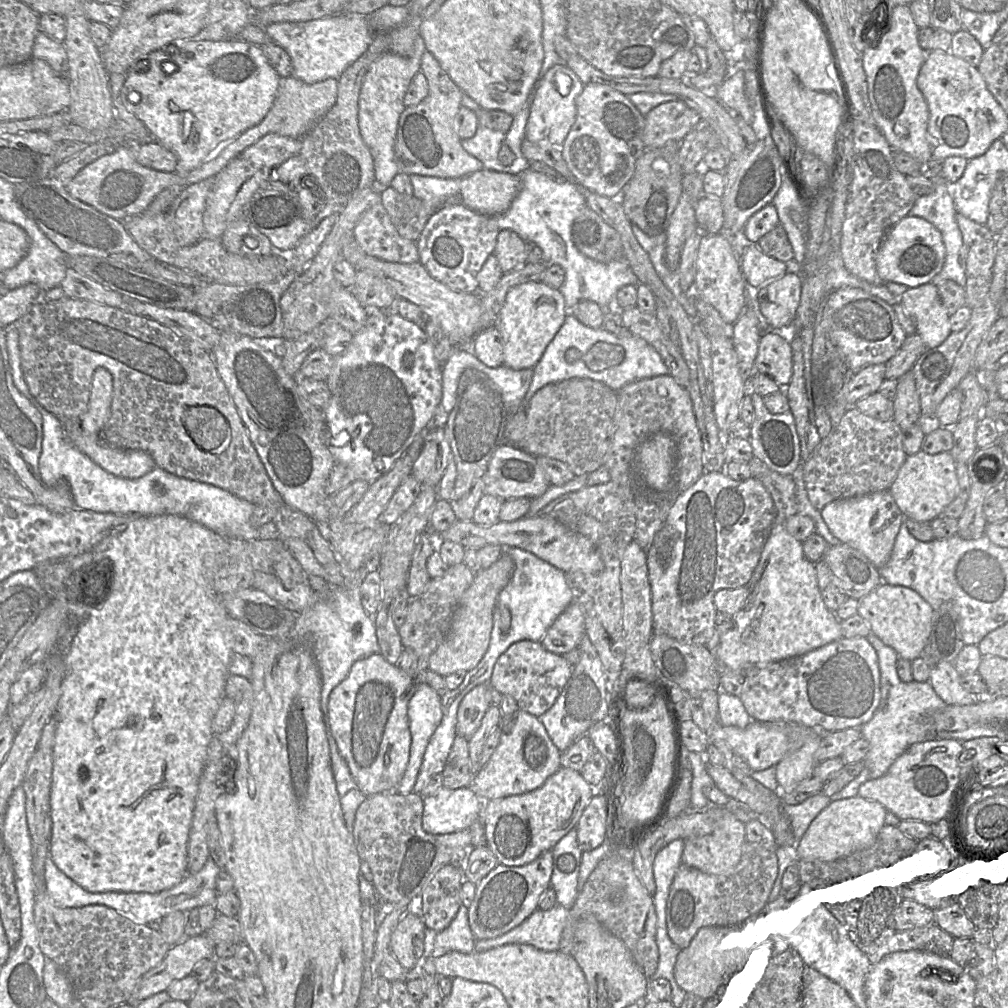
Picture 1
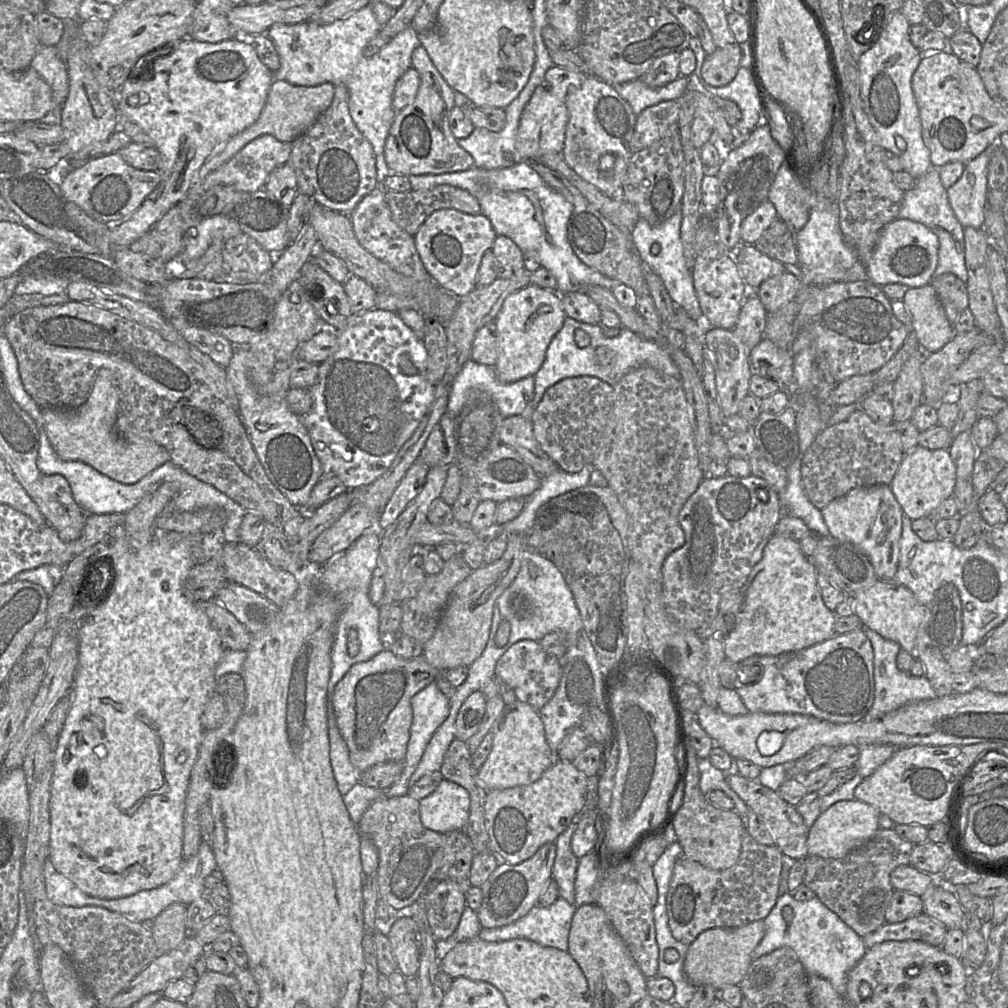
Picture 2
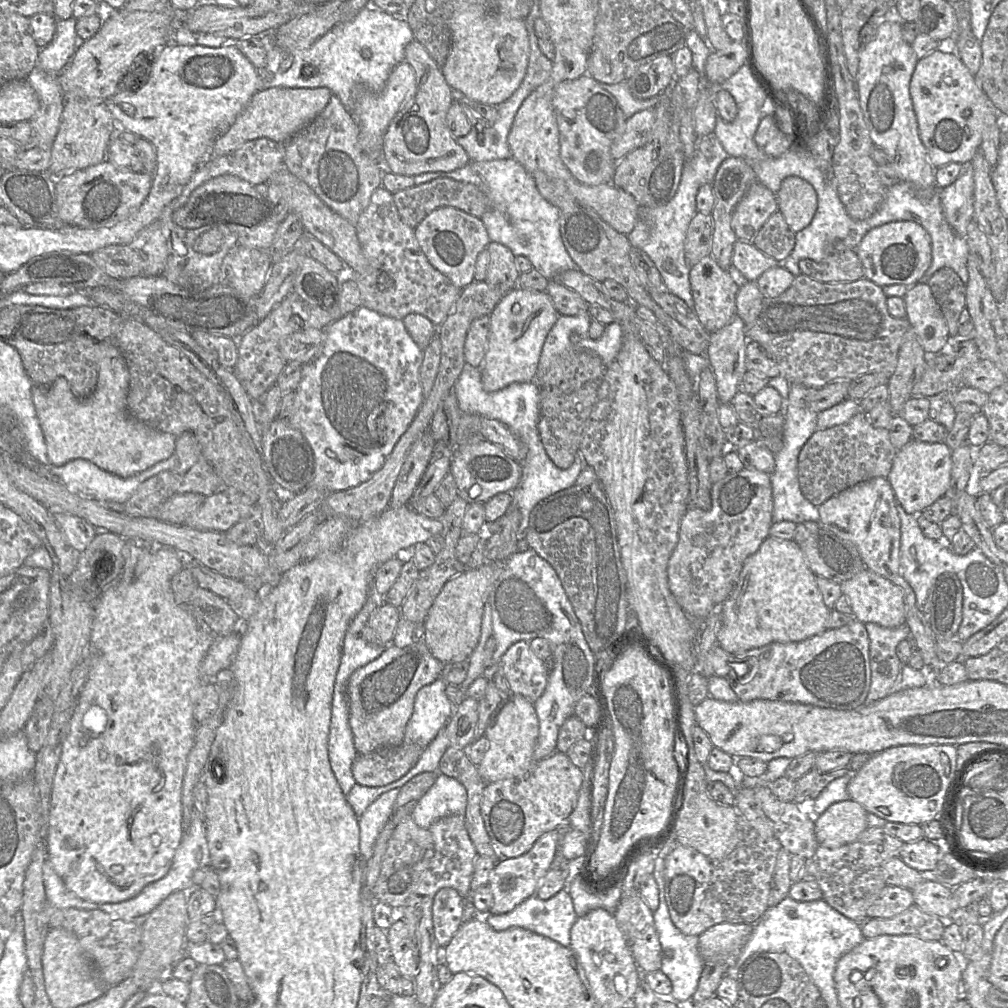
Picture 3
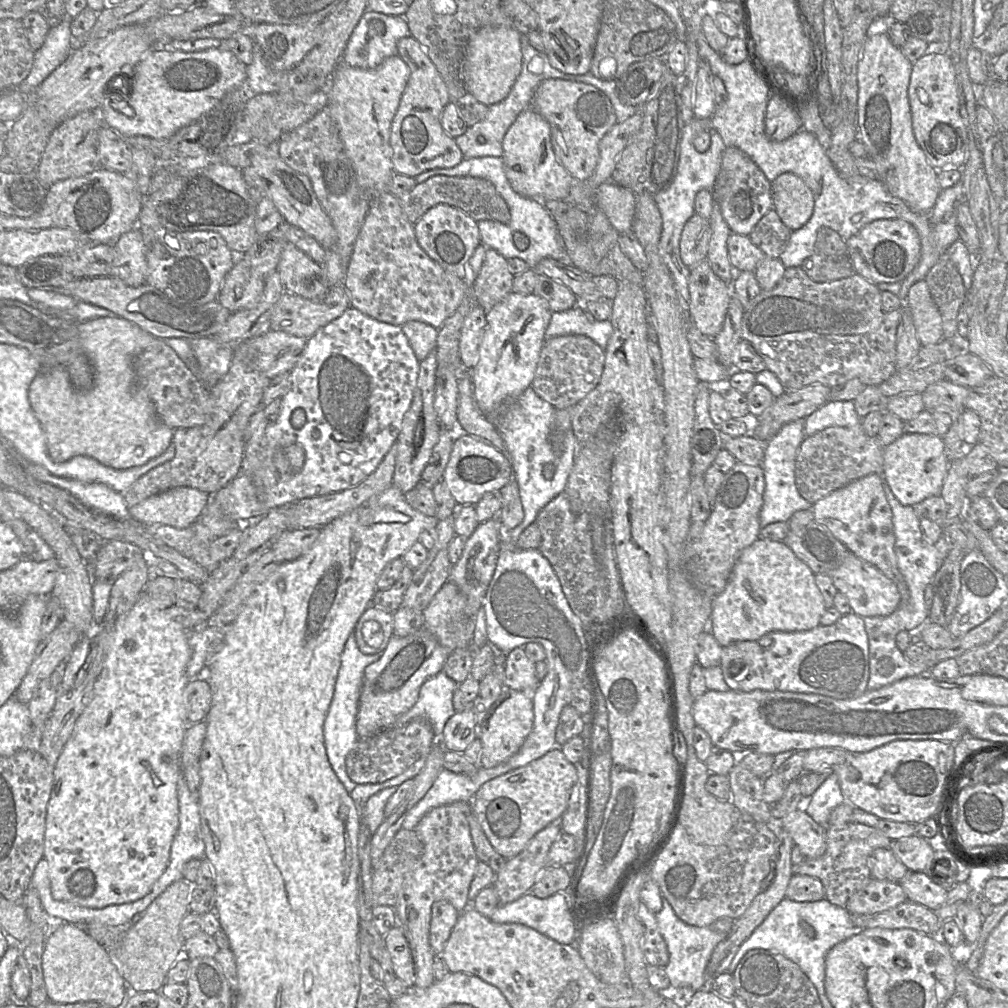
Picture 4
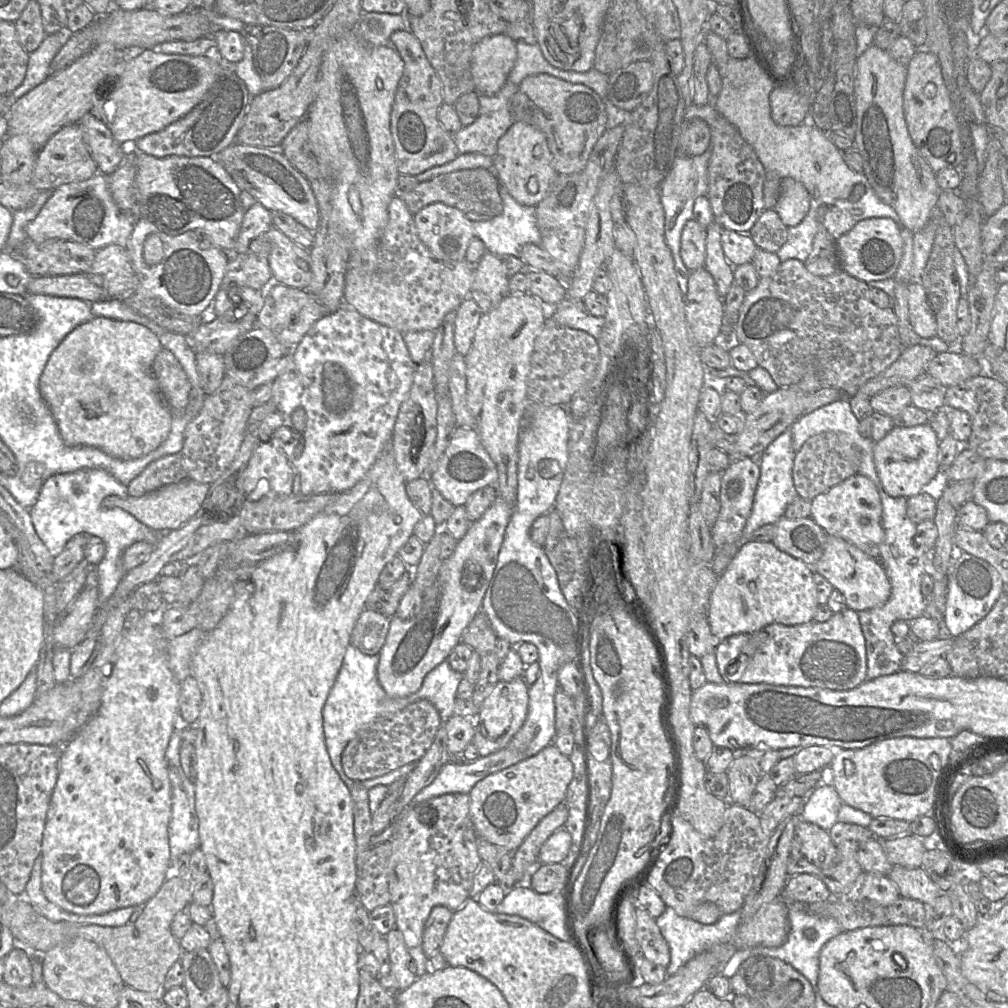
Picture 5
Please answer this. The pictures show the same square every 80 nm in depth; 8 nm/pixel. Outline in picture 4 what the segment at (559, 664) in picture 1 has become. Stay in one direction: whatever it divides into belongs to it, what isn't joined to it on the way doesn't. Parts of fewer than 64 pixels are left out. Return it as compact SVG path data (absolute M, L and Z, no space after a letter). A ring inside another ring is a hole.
M524 647L514 648L506 656L504 687L532 693L540 683L535 664L527 657Z

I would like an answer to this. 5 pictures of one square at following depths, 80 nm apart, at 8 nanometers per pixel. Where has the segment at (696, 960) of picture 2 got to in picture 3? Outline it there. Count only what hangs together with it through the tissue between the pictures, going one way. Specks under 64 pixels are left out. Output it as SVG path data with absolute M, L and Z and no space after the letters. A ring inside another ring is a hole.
M720 923L698 936L698 950L704 962L725 961L729 973L736 969L737 957L750 938L753 924Z

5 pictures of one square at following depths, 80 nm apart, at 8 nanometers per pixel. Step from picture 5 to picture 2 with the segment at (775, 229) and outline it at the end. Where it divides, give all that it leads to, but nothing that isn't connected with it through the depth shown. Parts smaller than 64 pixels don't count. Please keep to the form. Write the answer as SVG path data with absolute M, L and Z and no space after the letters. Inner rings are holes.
M778 215L754 246L763 254L783 264L798 263L794 236Z

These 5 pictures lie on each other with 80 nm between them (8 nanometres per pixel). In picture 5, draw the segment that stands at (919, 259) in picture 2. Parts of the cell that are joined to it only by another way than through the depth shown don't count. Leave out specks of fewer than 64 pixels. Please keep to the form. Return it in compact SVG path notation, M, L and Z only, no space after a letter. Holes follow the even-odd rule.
M869 218L858 222L836 241L842 270L864 282L894 278L903 252L901 231L901 225L890 218Z

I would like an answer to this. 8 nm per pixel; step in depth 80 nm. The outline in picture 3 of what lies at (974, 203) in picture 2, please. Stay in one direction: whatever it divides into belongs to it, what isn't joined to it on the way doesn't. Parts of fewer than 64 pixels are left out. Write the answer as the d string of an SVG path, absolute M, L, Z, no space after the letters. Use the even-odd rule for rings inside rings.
M965 166L952 184L940 189L939 195L947 222L958 235L965 238L967 227L974 219L974 179L971 167Z

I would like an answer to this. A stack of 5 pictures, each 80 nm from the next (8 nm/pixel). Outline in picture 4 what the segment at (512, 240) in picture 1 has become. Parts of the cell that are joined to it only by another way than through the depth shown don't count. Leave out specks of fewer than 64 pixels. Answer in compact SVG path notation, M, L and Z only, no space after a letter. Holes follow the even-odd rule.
M487 248L479 273L470 278L471 293L485 311L512 292L514 275L509 271L508 260L492 248Z

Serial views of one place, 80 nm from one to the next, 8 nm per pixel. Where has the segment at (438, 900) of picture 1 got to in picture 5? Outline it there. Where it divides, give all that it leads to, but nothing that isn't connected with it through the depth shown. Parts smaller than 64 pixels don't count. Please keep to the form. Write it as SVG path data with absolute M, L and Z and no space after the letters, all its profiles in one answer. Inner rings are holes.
M435 906L431 910L424 926L422 942L423 951L429 959L440 952L440 946L452 916L453 911L445 906Z

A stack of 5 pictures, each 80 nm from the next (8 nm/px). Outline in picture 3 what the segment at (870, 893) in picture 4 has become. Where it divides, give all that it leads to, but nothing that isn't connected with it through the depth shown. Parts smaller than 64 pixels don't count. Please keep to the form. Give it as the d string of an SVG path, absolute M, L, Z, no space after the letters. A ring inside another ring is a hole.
M886 885L874 904L867 910L867 917L869 919L891 918L902 913L914 904L911 890Z

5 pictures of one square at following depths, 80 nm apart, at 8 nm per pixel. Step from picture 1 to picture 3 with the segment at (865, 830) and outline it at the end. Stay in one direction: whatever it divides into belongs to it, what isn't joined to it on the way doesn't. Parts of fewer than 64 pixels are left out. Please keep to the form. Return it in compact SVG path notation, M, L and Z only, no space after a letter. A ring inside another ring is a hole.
M852 799L830 805L814 821L819 846L834 849L855 841L869 827L867 814Z

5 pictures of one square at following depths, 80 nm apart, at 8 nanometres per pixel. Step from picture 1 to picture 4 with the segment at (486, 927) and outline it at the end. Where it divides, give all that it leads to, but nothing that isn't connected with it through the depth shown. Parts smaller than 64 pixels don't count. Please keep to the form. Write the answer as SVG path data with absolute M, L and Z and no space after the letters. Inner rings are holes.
M560 819L553 821L538 832L521 853L507 860L492 885L499 905L516 901L532 890L542 871L549 865L549 850L561 833Z

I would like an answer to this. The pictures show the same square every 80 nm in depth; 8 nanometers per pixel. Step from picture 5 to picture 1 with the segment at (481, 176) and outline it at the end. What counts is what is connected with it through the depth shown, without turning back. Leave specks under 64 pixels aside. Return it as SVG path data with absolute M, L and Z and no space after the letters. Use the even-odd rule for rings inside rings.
M385 187L381 193L381 202L399 235L415 242L433 213L449 205L462 204L459 196L446 199L440 207L436 208L426 205L413 195L400 194L391 187Z

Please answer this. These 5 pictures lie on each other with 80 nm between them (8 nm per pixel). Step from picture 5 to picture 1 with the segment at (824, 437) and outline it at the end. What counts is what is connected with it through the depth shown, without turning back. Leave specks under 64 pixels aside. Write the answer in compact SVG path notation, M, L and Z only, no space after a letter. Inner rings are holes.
M849 407L839 424L826 438L821 439L820 444L804 464L803 479L812 506L821 512L826 505L838 499L889 490L907 458L902 440L902 430L894 419L880 421L863 414L855 407Z

